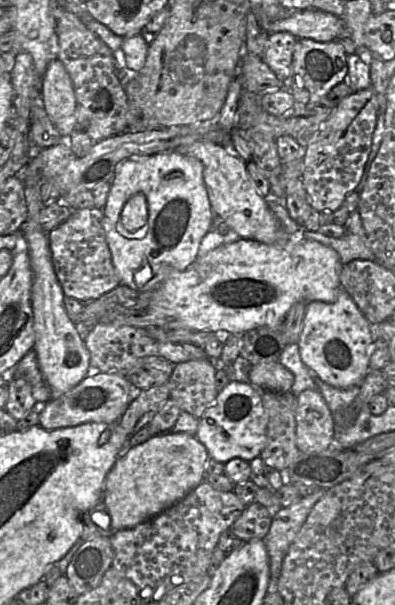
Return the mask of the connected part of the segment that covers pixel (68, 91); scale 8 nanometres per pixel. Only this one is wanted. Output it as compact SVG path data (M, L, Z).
M59 59L52 60L42 76L43 106L62 136L70 136L77 127L76 99L71 78Z

